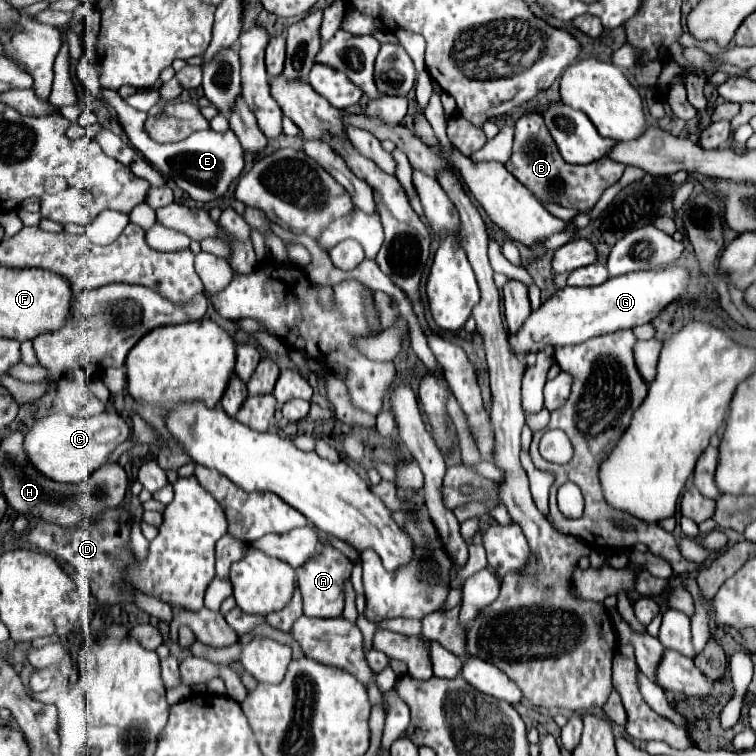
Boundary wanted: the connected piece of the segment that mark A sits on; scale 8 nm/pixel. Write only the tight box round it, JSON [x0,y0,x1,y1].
[296,545,350,617]

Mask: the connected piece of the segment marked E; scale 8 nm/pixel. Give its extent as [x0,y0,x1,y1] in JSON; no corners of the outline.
[100,87,244,203]

